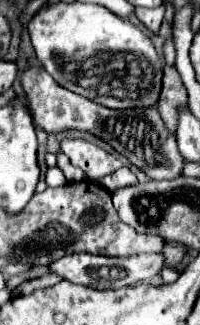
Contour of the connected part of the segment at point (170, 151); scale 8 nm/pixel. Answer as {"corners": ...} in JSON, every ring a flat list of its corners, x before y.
{"corners":[[29,65,23,71,21,87,27,97,27,111,33,117,33,125,47,133,61,133,65,129,75,129,91,133,97,139,109,143,117,153,137,165,151,179,175,179,183,169,183,157,177,149,175,135,169,133,155,107,151,109,107,109,81,95,63,89,43,67]]}

